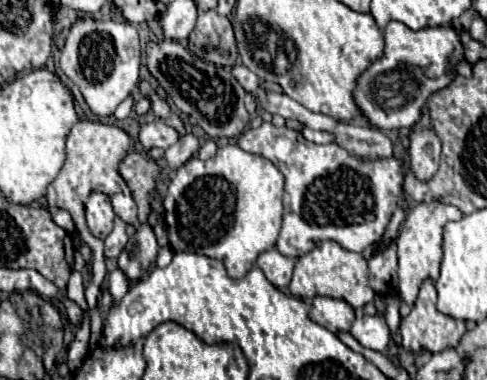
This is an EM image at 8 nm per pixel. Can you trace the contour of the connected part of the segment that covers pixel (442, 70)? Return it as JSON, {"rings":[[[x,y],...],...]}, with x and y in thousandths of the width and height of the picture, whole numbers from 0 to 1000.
{"rings":[[[805,55],[789,76],[789,97],[789,145],[739,197],[727,261],[768,334],[797,345],[821,334],[842,339],[862,318],[883,250],[936,208],[936,171],[953,155],[953,113],[928,66],[846,82],[834,66]]]}

